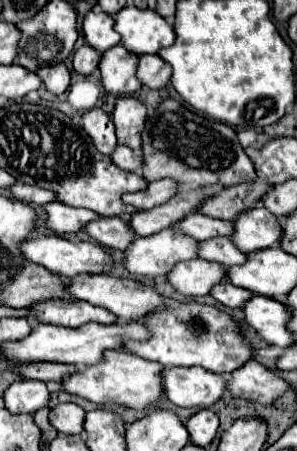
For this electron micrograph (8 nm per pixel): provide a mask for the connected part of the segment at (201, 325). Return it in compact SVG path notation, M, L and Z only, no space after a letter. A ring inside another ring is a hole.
M183 303L179 307L167 307L145 319L145 325L153 337L145 343L127 343L127 351L139 353L149 361L157 361L163 367L193 367L199 365L213 373L229 375L237 367L243 367L255 357L255 349L245 339L239 323L227 313L201 305L201 303Z

